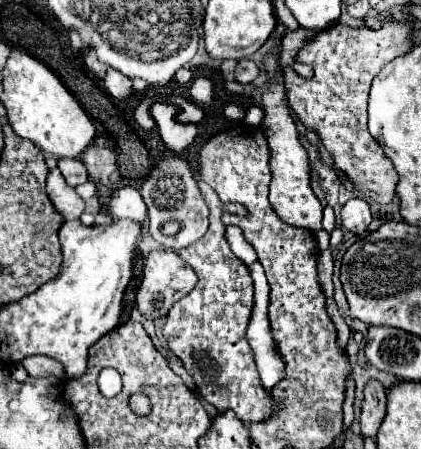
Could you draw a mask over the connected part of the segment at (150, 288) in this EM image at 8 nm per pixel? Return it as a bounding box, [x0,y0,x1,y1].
[137,250,197,320]

